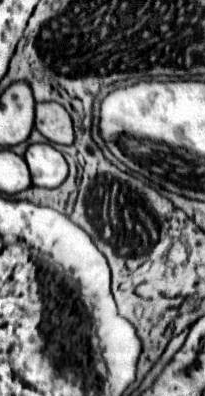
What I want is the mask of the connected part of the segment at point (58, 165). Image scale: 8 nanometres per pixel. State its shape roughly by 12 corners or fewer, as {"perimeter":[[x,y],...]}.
{"perimeter":[[47,143],[29,145],[35,187],[59,187],[67,161]]}

